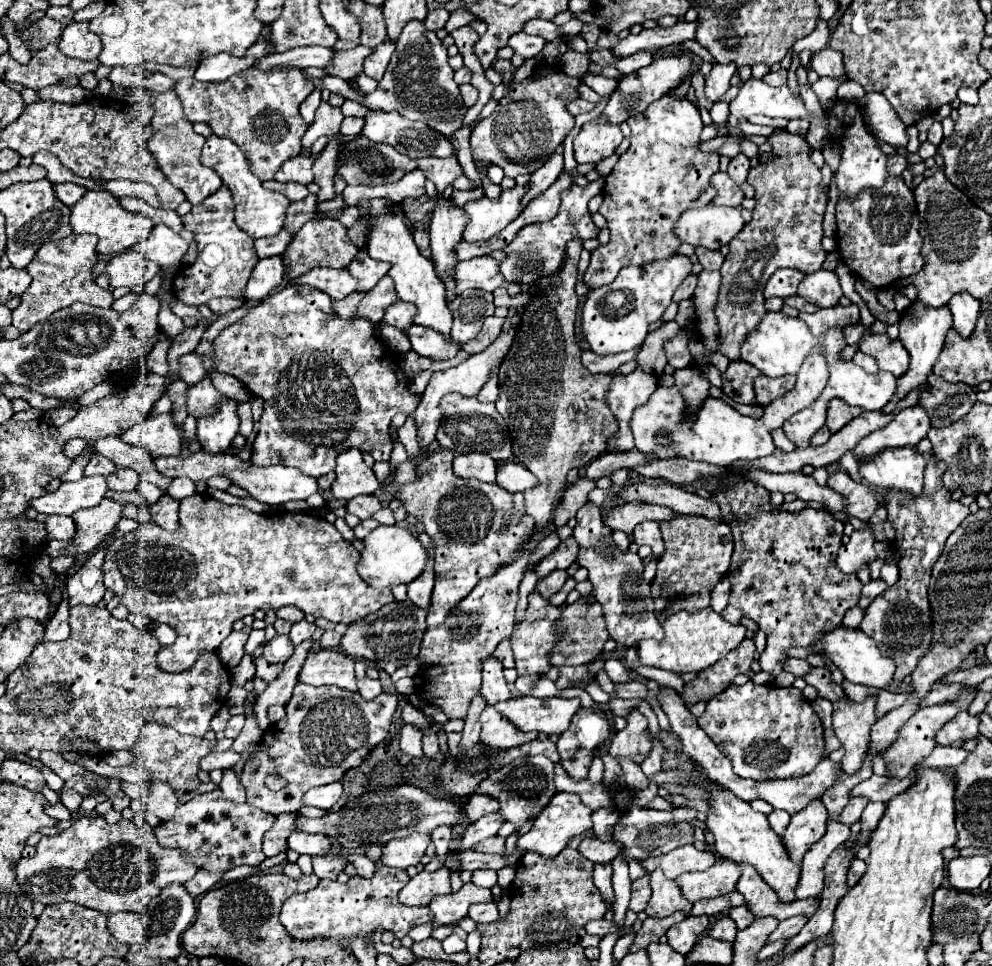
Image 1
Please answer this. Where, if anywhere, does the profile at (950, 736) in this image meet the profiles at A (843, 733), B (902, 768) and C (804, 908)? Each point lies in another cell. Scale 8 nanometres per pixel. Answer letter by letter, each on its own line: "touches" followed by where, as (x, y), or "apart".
A: apart
B: touches (943, 726)
C: apart

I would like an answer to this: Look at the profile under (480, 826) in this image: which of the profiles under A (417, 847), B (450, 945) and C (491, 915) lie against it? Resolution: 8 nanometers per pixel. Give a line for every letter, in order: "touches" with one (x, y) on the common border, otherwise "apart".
A: apart
B: apart
C: apart

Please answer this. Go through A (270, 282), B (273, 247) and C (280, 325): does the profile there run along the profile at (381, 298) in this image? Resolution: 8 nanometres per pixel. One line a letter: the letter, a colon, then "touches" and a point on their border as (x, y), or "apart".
A: apart
B: apart
C: touches (364, 319)

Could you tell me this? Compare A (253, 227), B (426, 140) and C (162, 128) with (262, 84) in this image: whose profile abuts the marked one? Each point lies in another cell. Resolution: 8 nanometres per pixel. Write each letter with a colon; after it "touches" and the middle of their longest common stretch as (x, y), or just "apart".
A: touches (241, 152)
B: apart
C: touches (182, 106)

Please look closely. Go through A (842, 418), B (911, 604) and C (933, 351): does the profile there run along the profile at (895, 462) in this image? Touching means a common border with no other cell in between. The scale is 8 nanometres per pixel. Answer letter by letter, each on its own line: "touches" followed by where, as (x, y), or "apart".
A: apart
B: touches (922, 486)
C: apart

